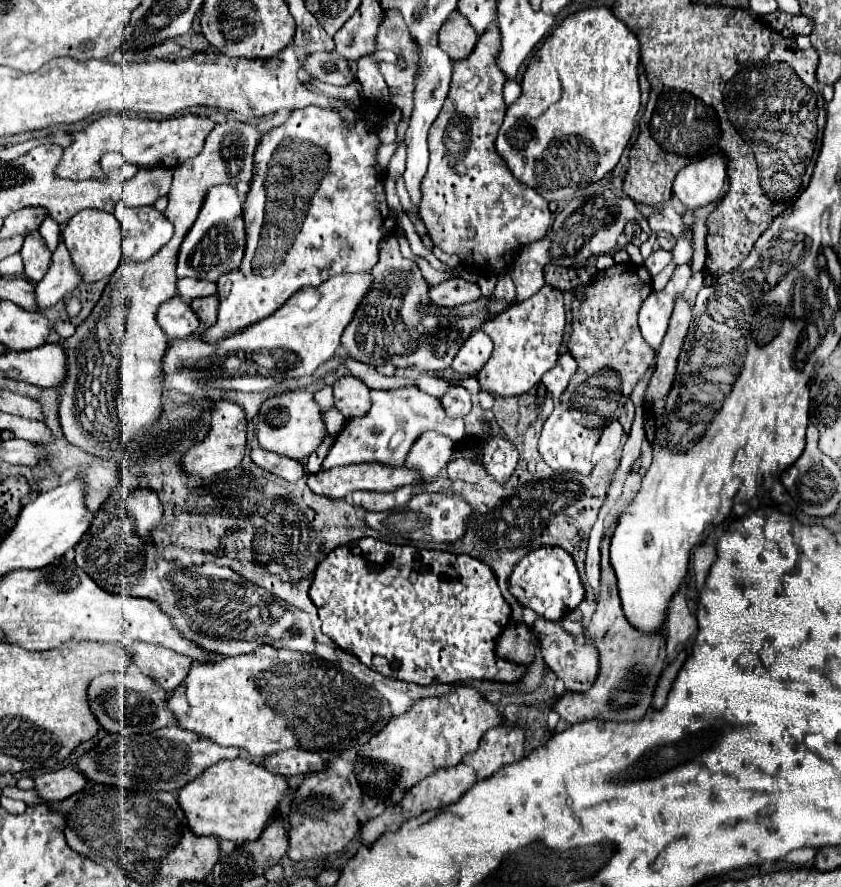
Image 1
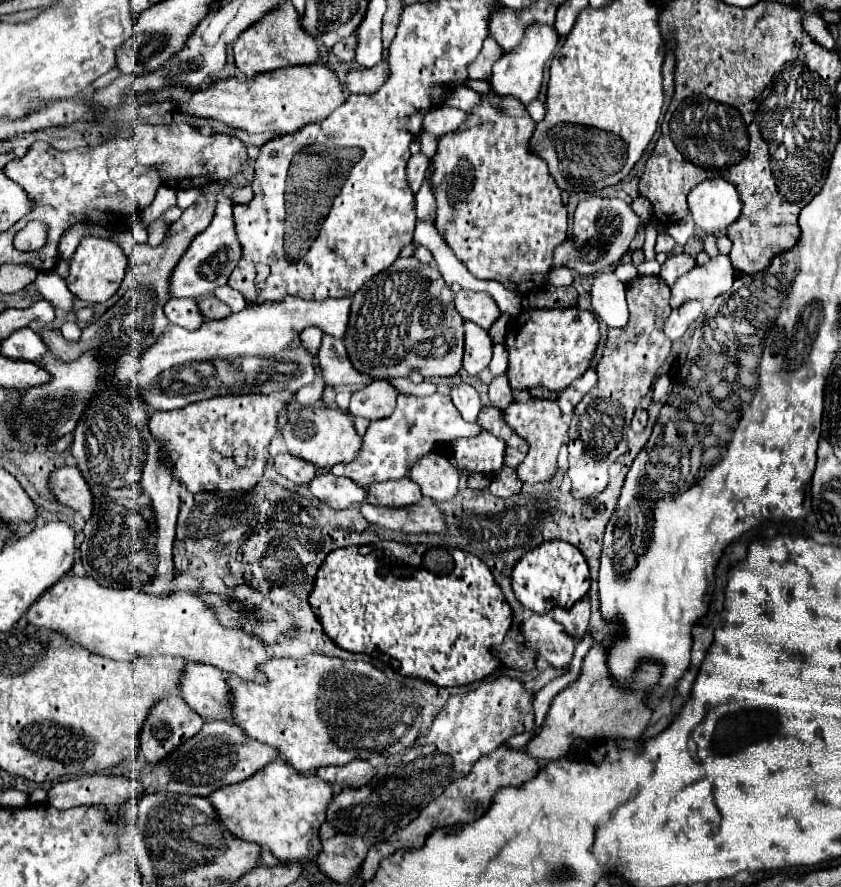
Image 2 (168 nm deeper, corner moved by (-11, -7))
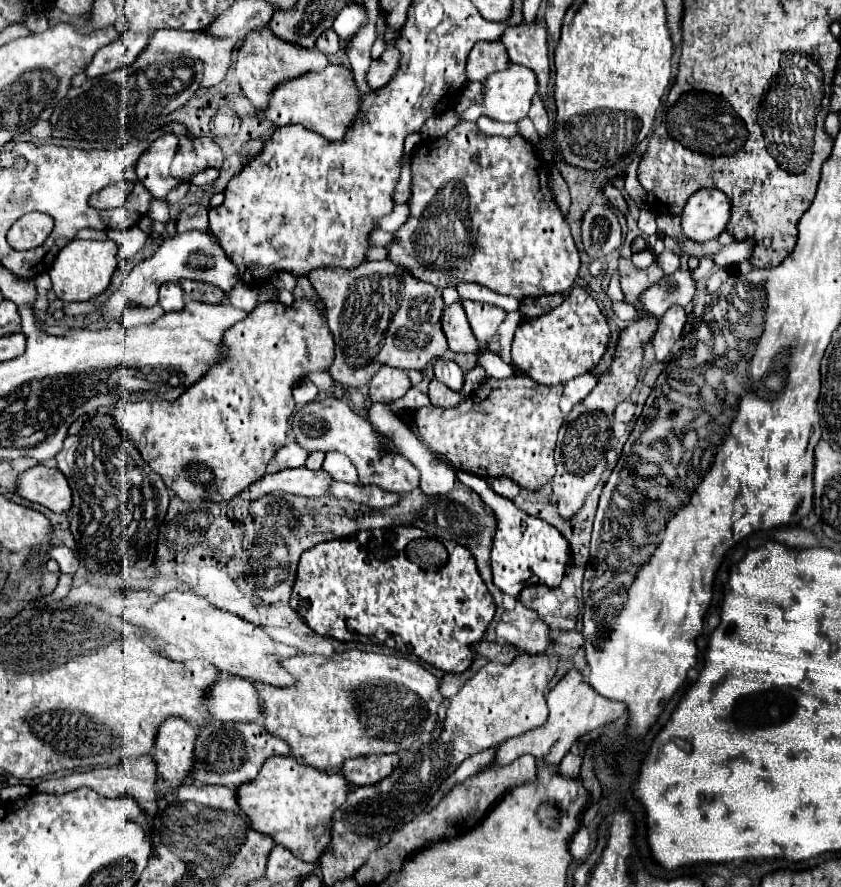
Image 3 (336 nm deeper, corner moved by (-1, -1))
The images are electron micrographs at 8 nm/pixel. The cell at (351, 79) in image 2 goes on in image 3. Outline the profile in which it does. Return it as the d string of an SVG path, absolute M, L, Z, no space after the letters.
M389 46L377 60L371 62L371 66L365 74L365 80L373 90L381 88L381 86L385 86L385 82L389 82L393 70L397 70L397 48Z

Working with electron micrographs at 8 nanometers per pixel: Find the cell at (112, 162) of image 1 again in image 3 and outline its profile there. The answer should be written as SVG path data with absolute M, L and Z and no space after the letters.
M169 134L151 142L151 146L139 156L139 160L135 164L135 174L137 174L139 182L145 186L145 190L149 190L153 196L165 198L171 184L175 182L175 178L169 174L169 166L161 166L159 140L169 140Z

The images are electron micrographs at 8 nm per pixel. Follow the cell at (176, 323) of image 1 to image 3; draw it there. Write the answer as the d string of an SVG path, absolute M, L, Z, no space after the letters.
M165 284L159 290L159 306L165 312L175 312L175 310L183 310L185 300L183 300L183 290L179 284Z

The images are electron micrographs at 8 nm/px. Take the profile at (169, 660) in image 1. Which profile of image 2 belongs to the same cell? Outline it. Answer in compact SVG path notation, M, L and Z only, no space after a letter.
M187 664L181 680L181 696L205 722L231 720L231 688L227 688L227 674L209 664Z

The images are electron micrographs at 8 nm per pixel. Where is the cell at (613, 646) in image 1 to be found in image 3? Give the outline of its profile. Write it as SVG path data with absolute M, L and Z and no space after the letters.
M571 668L547 694L547 698L553 698L553 702L549 702L549 718L543 726L525 732L521 736L509 738L507 742L503 742L497 748L497 756L495 756L495 764L509 764L515 758L523 756L523 754L531 754L535 758L541 758L545 764L559 764L563 760L563 756L569 752L569 748L577 742L577 738L581 738L583 734L597 730L605 724L615 722L617 718L621 718L627 712L627 706L623 702L613 702L603 698L601 694L595 692L595 688L585 682L583 674L575 668Z

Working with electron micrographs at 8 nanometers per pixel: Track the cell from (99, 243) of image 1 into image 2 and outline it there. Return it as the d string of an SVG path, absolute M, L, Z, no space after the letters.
M87 236L81 240L77 250L69 258L69 276L65 282L73 296L77 296L79 300L97 304L97 302L109 300L119 290L125 278L125 268L127 268L127 256L119 244L111 244L111 240Z

